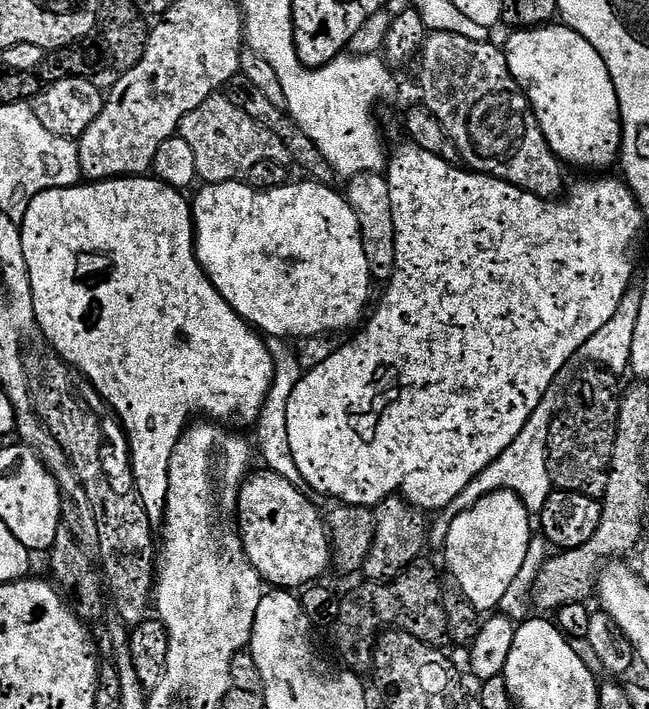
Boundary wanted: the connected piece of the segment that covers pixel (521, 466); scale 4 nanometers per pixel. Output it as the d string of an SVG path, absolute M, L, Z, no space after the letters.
M550 388L548 393L542 398L542 402L534 410L522 431L517 438L511 442L495 459L494 463L486 468L473 482L470 482L466 489L454 498L454 502L450 506L443 509L431 523L429 527L429 545L436 547L436 550L443 549L446 535L449 533L453 519L460 513L464 513L470 506L474 506L475 502L481 500L486 494L494 492L510 492L518 494L522 498L528 512L539 514L551 492L553 492L552 479L549 476L549 466L547 466L549 438L547 437L548 424L553 419L554 412L562 408L557 399L557 390Z

